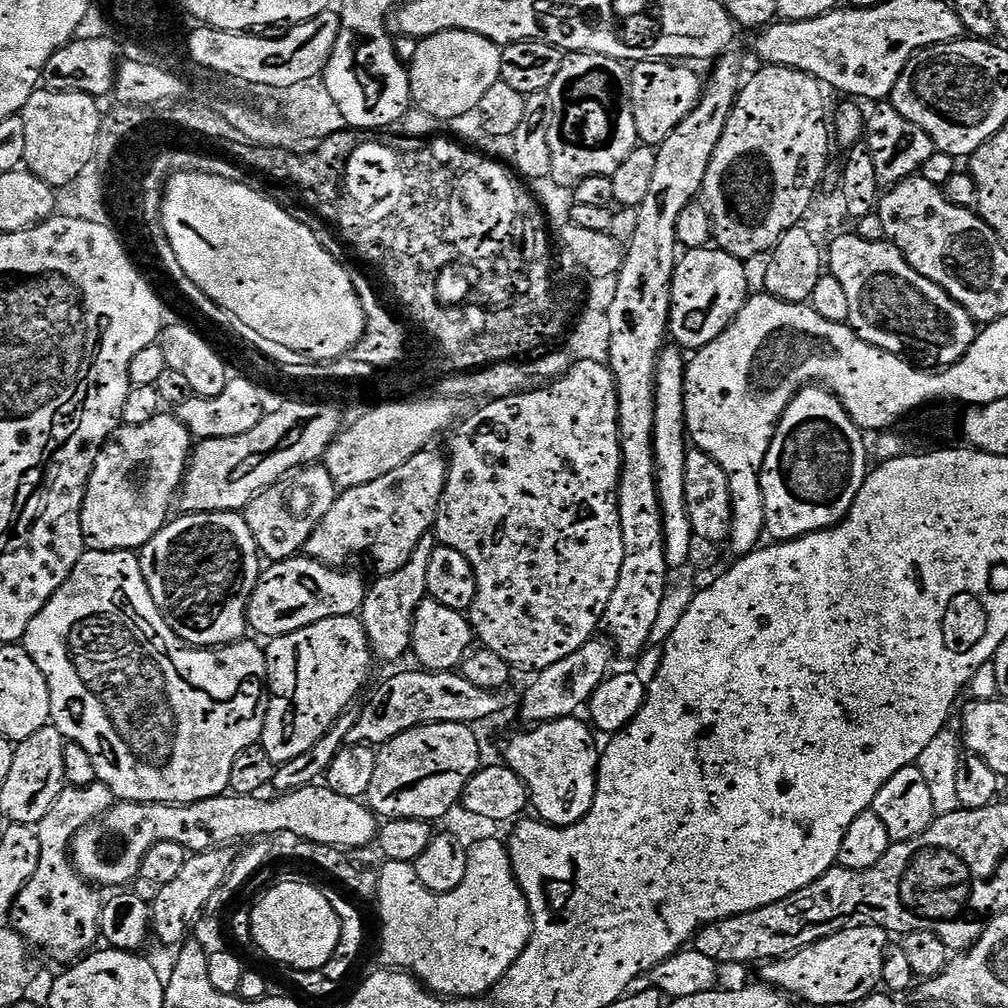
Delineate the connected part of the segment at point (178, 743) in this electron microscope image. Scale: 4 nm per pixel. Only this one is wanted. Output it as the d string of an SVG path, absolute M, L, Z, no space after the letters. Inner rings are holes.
M85 551L84 557L74 566L68 575L68 581L52 595L50 602L42 606L40 613L32 619L26 630L22 647L34 658L34 666L42 670L42 678L46 678L46 686L50 686L51 727L59 730L65 741L82 746L86 754L90 754L90 762L94 762L96 779L105 784L117 798L117 801L129 804L193 804L209 800L215 796L225 795L229 791L230 770L234 770L234 761L242 750L257 743L264 734L264 712L262 705L266 700L268 686L268 657L265 649L251 644L245 638L234 644L226 644L218 648L198 648L187 644L166 622L166 618L158 610L150 590L146 586L146 578L142 574L139 555L135 551L127 552L94 552Z

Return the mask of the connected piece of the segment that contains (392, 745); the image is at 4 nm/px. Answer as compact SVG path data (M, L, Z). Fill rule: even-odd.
M423 724L421 728L398 734L389 744L379 745L376 752L374 778L366 795L366 803L377 817L388 820L424 820L437 822L452 807L461 803L464 787L473 775L480 771L480 744L467 724Z

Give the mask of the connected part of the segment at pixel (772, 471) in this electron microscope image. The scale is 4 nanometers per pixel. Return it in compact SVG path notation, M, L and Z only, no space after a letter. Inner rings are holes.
M809 386L790 402L782 414L770 450L760 471L762 502L764 503L764 531L773 541L797 540L812 532L821 532L840 524L848 517L858 490L862 490L870 471L865 433L850 418L842 402L823 386Z

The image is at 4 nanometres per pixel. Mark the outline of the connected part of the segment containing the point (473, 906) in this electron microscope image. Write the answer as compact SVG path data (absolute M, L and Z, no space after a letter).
M484 840L468 854L466 878L458 890L439 896L426 890L415 867L406 861L379 865L380 873L380 956L392 970L411 972L430 992L441 998L475 998L485 995L506 975L532 936L532 915L524 891L512 873L505 841Z

